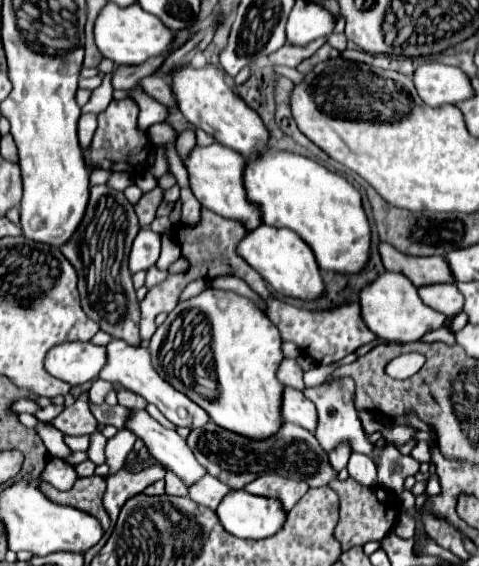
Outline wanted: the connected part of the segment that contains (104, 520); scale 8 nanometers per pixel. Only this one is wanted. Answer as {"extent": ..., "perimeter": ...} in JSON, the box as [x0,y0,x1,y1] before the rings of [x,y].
{"extent":[41,475,109,531],"perimeter":[[[91,475],[91,477],[77,479],[75,485],[69,491],[57,491],[53,485],[43,483],[41,491],[55,503],[71,505],[71,507],[75,507],[79,511],[85,511],[85,513],[93,515],[101,523],[103,531],[107,531],[109,515],[105,513],[105,509],[101,505],[101,497],[105,493],[105,479],[103,477]]]}

